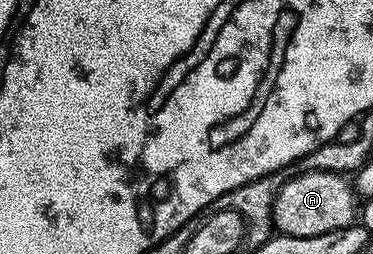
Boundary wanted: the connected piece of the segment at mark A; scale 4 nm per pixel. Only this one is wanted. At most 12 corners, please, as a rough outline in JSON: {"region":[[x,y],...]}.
{"region":[[344,174],[283,181],[271,221],[289,237],[351,225],[357,193]]}

